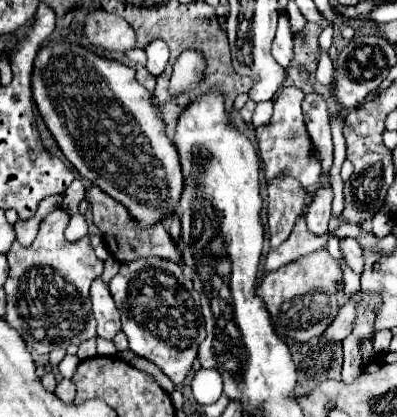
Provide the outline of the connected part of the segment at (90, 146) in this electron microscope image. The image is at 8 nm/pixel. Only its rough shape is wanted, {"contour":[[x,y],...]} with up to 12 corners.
{"contour":[[35,57],[33,99],[81,177],[139,225],[177,209],[177,151],[135,69]]}

